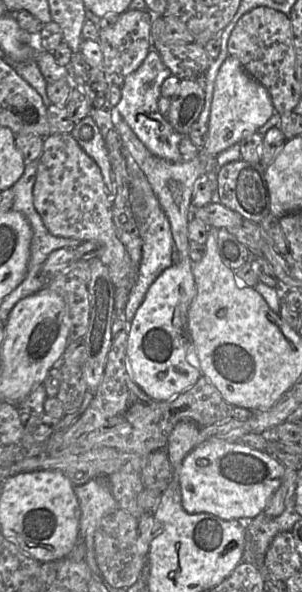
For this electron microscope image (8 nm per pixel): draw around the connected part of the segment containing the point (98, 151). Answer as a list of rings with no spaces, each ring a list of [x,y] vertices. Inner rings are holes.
[[[91,115],[82,119],[71,132],[72,137],[79,146],[89,155],[99,166],[105,184],[105,192],[110,204],[113,205],[115,197],[115,187],[112,183],[112,169],[108,156],[108,150],[99,127]],[[83,126],[90,126],[93,129],[93,138],[85,141],[81,139],[80,132]]]

